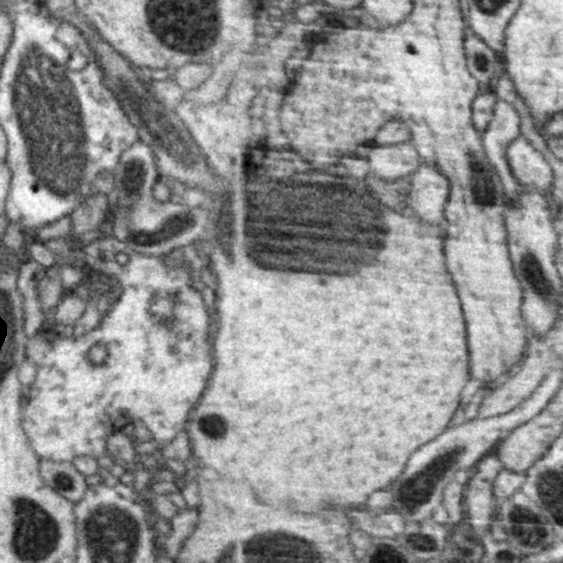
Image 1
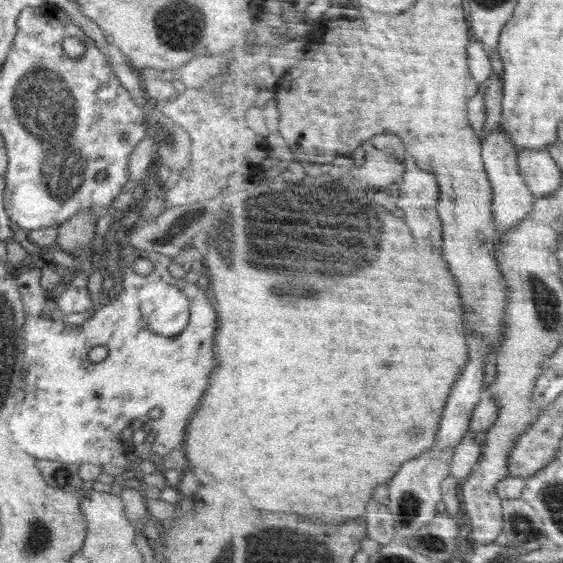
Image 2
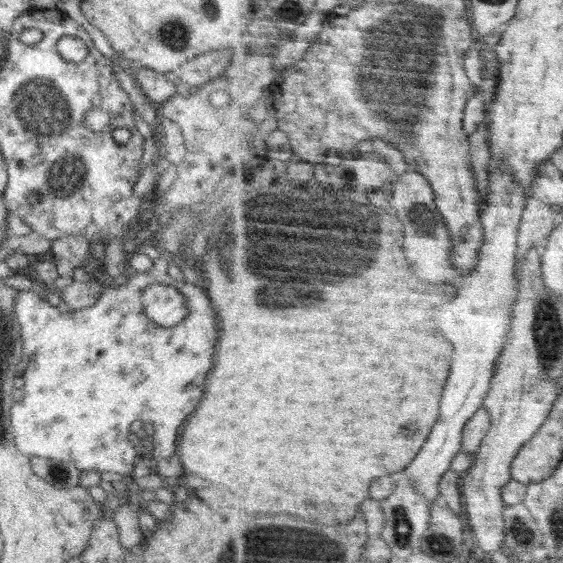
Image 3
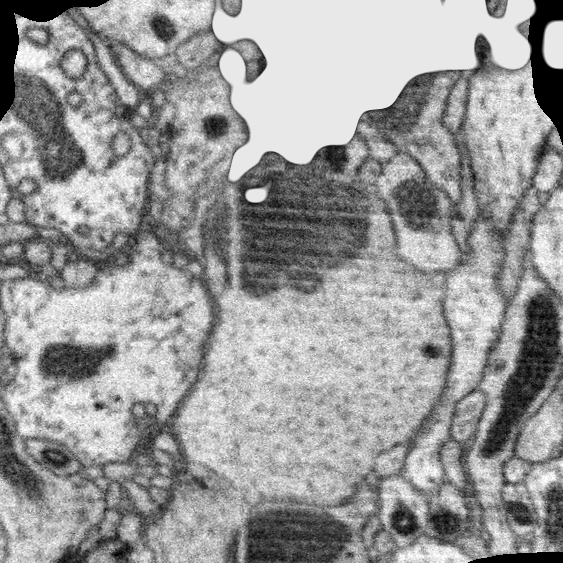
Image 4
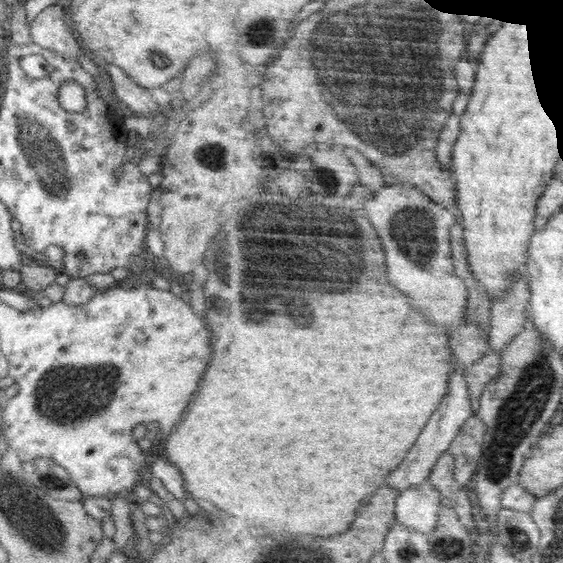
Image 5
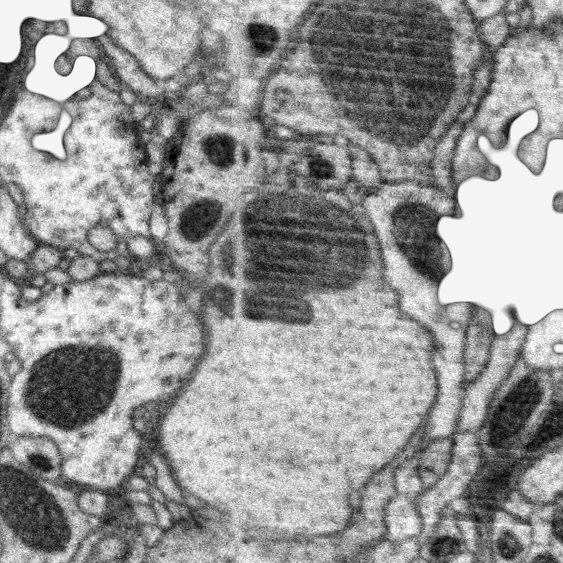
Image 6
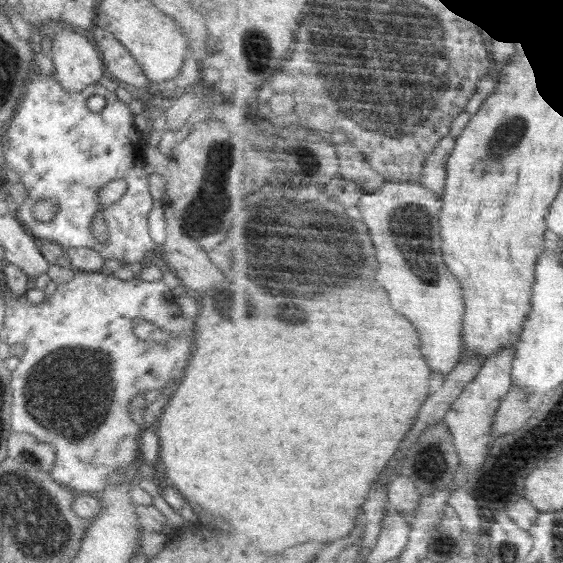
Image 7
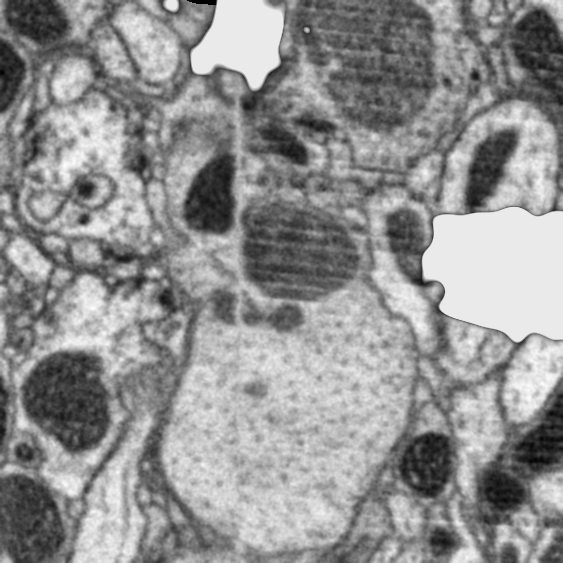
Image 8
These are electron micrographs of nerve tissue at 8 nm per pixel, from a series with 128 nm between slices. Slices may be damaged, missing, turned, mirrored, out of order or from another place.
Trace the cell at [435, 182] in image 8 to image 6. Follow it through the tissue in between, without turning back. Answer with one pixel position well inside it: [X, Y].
[442, 167]

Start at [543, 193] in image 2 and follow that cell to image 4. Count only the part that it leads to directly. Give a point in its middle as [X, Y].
[553, 166]

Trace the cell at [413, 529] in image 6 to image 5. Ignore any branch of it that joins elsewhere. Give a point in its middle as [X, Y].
[420, 508]

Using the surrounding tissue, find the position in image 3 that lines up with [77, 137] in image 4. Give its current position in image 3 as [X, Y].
[84, 150]

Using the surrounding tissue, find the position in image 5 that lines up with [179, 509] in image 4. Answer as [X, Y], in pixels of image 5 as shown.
[182, 536]

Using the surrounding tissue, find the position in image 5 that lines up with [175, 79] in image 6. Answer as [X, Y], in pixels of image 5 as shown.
[165, 90]

